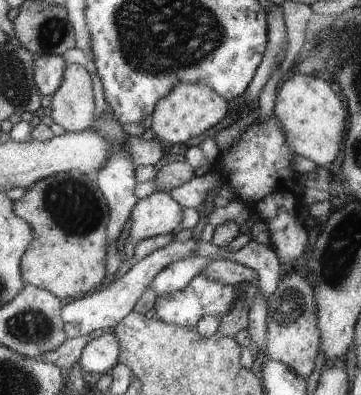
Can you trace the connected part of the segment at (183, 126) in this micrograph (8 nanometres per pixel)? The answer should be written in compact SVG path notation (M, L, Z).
M179 83L165 98L162 98L152 114L151 128L157 138L169 144L179 144L201 136L217 126L229 114L229 102L212 86L201 83Z

